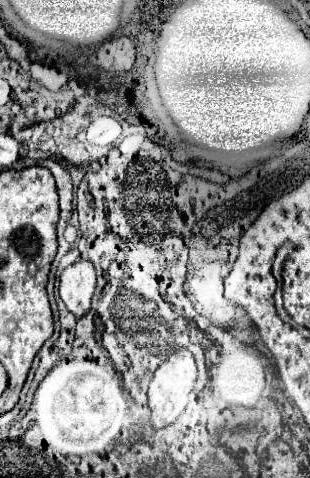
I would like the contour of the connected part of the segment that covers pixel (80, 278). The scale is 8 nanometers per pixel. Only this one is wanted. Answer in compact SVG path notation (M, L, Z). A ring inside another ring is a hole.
M87 260L65 268L59 276L59 296L67 310L77 318L83 318L91 310L91 298L95 290L95 268Z

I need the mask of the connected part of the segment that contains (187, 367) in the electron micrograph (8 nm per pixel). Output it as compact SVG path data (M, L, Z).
M173 354L173 366L175 368L165 368L163 362L149 384L149 424L155 430L161 430L169 426L171 420L177 420L183 406L189 402L185 396L195 384L195 360L191 360L191 354Z

